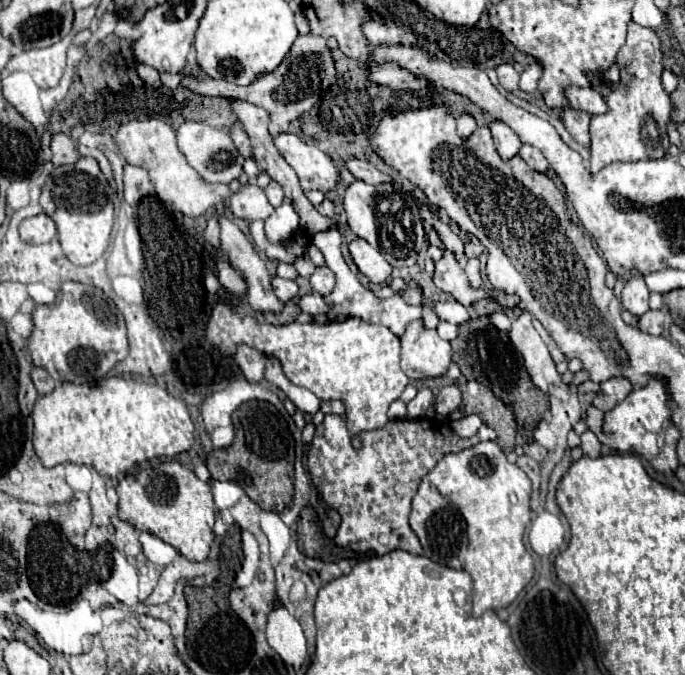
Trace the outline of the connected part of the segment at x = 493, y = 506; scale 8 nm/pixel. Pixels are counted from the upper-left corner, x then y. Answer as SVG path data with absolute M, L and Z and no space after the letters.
M479 442L473 448L443 456L437 466L423 476L413 498L411 528L423 544L423 554L443 566L467 570L475 582L473 586L473 614L481 616L485 610L497 610L511 604L517 594L533 578L533 558L523 544L523 532L531 522L531 480L517 466L511 464L497 442Z

